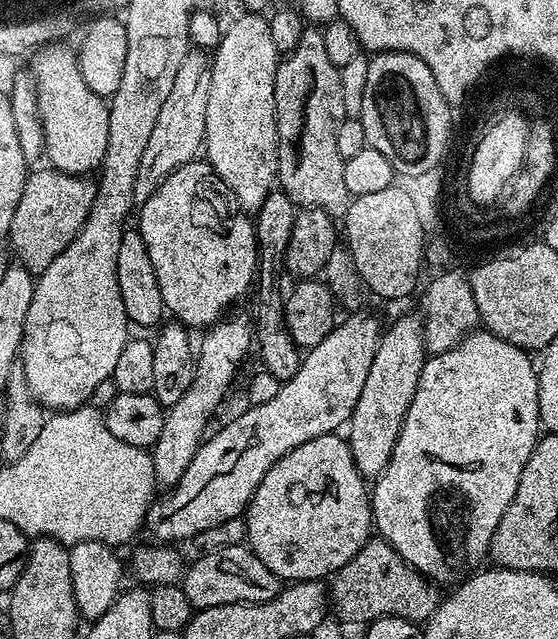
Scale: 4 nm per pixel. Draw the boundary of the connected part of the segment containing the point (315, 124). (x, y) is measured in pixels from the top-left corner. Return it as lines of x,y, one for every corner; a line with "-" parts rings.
315,26
304,27
301,42
279,61
273,86
279,139
278,187
300,209
320,208
332,218
347,214
344,160
337,150
337,126
348,119
339,67
329,62
325,38

